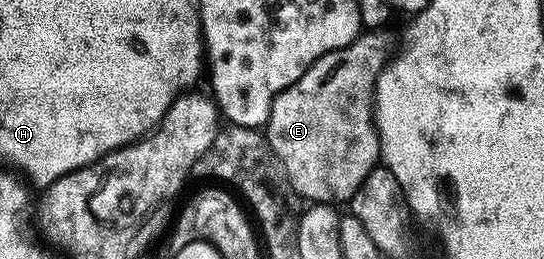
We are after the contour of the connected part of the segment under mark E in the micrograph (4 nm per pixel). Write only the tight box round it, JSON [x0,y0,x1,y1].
[264,30,394,205]

